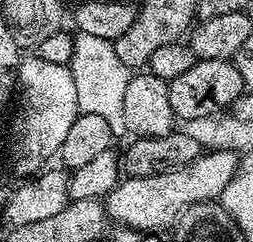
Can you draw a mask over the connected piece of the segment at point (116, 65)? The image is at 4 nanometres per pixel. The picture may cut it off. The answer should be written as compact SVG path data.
M77 33L73 39L73 58L68 63L71 75L75 79L75 99L80 112L100 115L115 135L126 132L123 119L123 95L127 92L127 83L131 71L123 65L115 53L114 42L99 39L95 35Z

